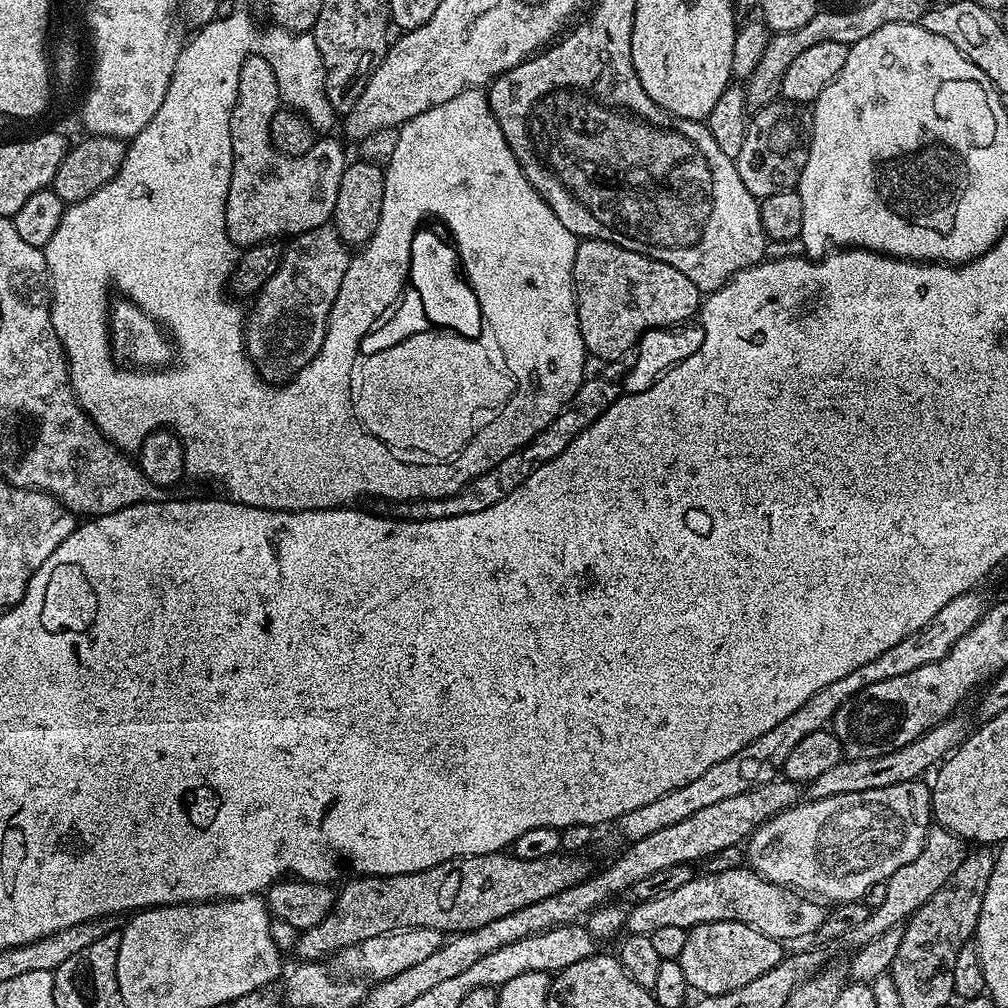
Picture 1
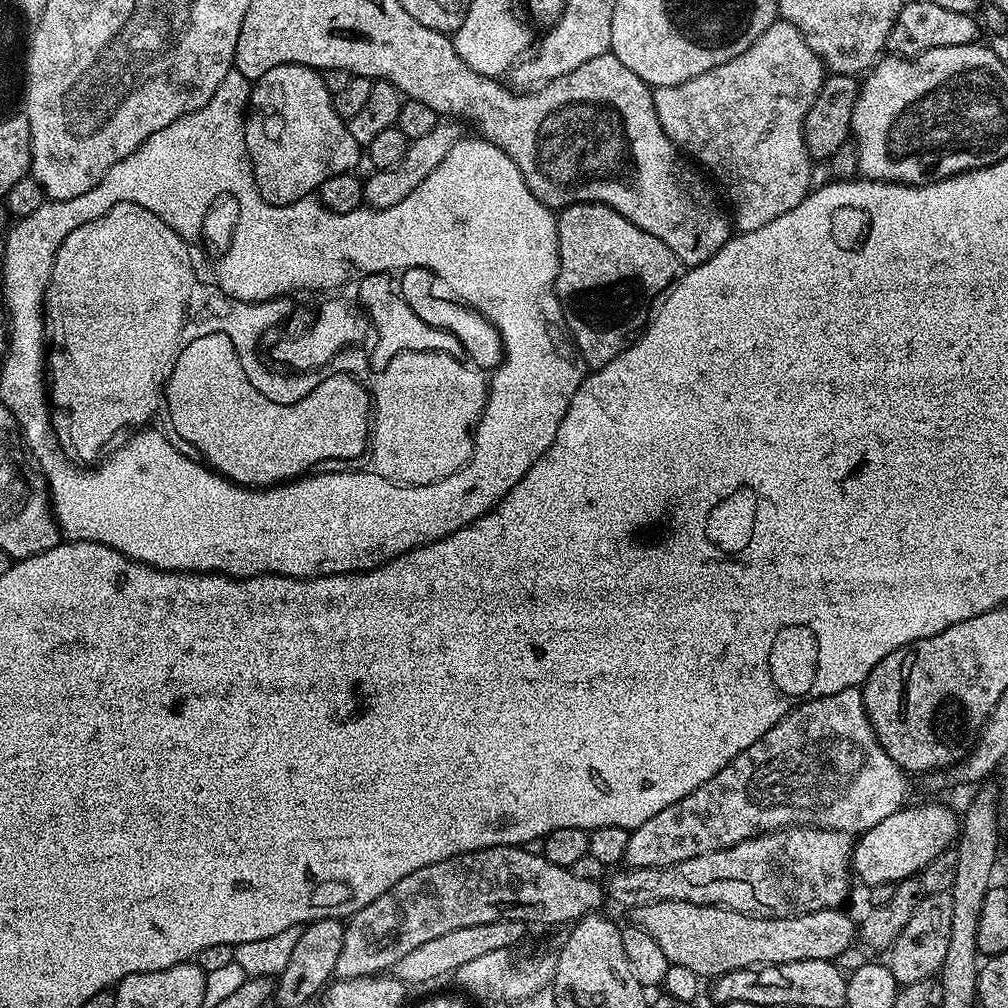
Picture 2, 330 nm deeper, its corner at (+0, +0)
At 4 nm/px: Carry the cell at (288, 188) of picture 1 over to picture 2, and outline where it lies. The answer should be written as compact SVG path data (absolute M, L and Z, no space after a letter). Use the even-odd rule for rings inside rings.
M283 64L266 70L255 81L250 107L244 118L246 150L254 170L254 182L268 204L293 204L309 199L334 174L353 171L362 160L362 146L354 142L347 123L336 113L332 105L332 93L326 86L323 75L305 64Z

